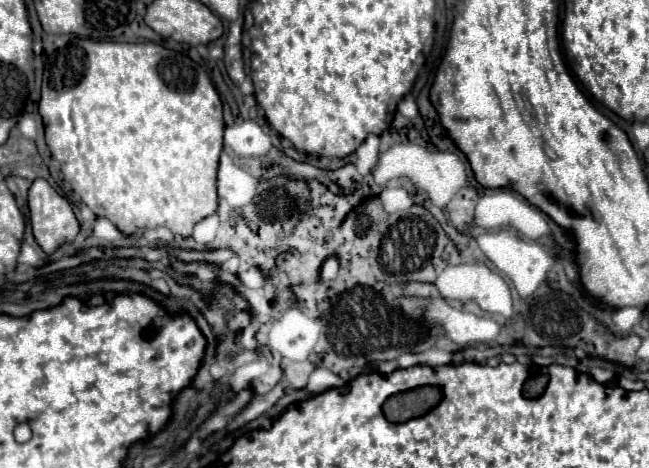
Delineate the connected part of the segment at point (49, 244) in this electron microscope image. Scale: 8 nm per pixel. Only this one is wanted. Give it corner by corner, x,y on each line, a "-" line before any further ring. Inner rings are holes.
46,179
32,181
28,189
28,209
34,239
48,255
64,243
72,243
80,231
70,203
60,197

